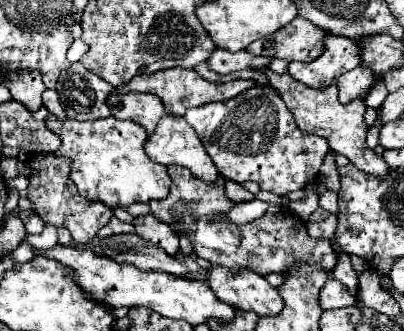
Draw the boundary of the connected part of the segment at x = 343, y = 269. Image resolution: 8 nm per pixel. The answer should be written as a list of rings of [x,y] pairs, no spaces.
[[[338,256],[338,262],[332,270],[334,278],[340,280],[354,296],[356,296],[356,290],[358,290],[358,280],[356,280],[356,272],[354,268],[350,266],[350,256]]]

